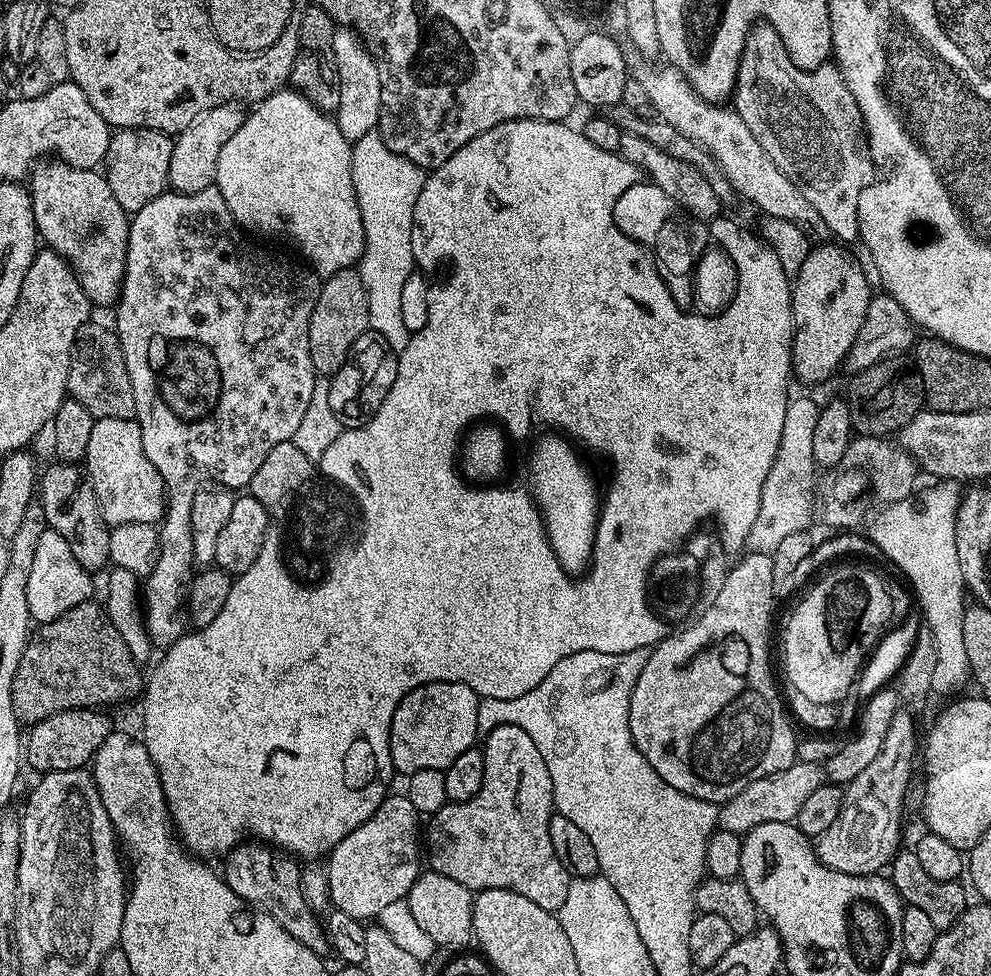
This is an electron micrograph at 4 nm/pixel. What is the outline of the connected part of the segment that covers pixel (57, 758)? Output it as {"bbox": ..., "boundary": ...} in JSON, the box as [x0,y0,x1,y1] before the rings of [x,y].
{"bbox":[26,708,114,773],"boundary":[[[71,708],[65,712],[56,712],[45,720],[31,725],[26,736],[26,760],[37,768],[37,773],[61,772],[62,770],[74,770],[91,765],[96,757],[98,746],[106,742],[106,738],[114,730],[103,711],[96,708]]]}

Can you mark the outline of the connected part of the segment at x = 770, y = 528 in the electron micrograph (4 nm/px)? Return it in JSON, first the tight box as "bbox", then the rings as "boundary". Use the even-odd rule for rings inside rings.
{"bbox":[746,396,821,553],"boundary":[[[808,396],[789,399],[786,418],[782,421],[782,442],[766,482],[762,484],[762,502],[758,506],[758,518],[750,526],[746,545],[748,552],[771,553],[789,534],[803,532],[808,525],[808,495],[813,495],[818,480],[818,465],[814,458],[814,426],[818,422],[821,405]]]}

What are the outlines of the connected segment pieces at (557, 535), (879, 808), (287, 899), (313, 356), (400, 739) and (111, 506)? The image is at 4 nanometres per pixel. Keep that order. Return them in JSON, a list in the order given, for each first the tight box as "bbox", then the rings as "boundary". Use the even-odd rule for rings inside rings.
[{"bbox":[528,434,602,578],"boundary":[[[560,434],[544,435],[548,436],[537,442],[528,464],[532,471],[530,491],[544,519],[544,529],[558,562],[569,576],[576,578],[587,572],[592,562],[602,496],[599,491],[596,493],[596,480],[591,470],[580,461],[577,445]]]},{"bbox":[815,710,918,876],"boundary":[[[897,710],[894,718],[890,718],[878,758],[846,785],[838,818],[834,818],[830,830],[815,841],[816,856],[830,870],[855,876],[880,874],[891,865],[893,856],[901,847],[904,799],[908,796],[908,782],[912,778],[912,758],[918,754],[916,724],[911,714],[908,710]]]},{"bbox":[222,842,329,954],"boundary":[[[248,842],[237,847],[224,862],[222,879],[228,883],[230,890],[234,890],[234,894],[238,894],[238,898],[244,900],[245,904],[274,918],[274,922],[278,922],[278,926],[282,926],[286,934],[298,938],[302,946],[314,950],[317,954],[329,951],[325,925],[321,917],[320,920],[316,917],[319,915],[306,902],[300,889],[301,869],[295,868],[291,864],[293,861],[287,855],[273,850],[267,843]]]},{"bbox":[310,268,368,378],"boundary":[[[347,268],[327,277],[320,285],[314,314],[310,314],[310,362],[321,377],[331,378],[348,360],[354,342],[368,327],[368,299],[366,286],[356,268]]]},{"bbox":[390,682,481,776],"boundary":[[[433,682],[416,688],[394,710],[390,726],[390,758],[397,773],[412,776],[418,770],[443,770],[478,740],[481,697],[462,682]]]},{"bbox":[83,419,166,525],"boundary":[[[96,419],[94,430],[90,430],[90,446],[86,446],[83,463],[88,464],[86,475],[108,525],[126,522],[159,525],[164,519],[166,493],[162,474],[158,474],[158,470],[154,470],[154,462],[146,458],[142,446],[142,430],[135,420]]]}]

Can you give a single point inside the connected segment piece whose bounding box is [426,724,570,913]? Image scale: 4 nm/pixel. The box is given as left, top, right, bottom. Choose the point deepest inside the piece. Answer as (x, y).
(499, 840)

